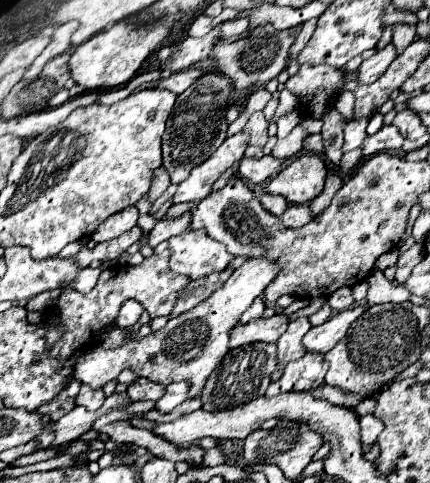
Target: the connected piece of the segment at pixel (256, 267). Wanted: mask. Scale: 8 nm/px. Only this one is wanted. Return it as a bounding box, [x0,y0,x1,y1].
[74,260,282,398]

